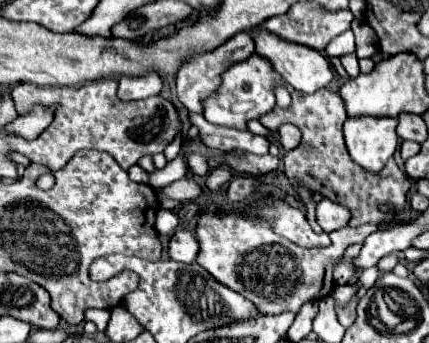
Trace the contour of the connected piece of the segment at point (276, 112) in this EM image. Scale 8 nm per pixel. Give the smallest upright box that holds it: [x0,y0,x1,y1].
[259,89,411,225]

